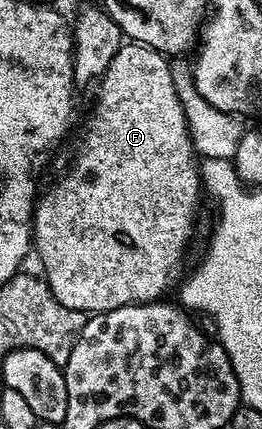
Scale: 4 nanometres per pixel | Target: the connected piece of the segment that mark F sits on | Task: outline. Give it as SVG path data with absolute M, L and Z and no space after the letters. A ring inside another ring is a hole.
M128 41L119 47L117 56L103 73L99 95L95 98L95 107L91 110L91 119L83 130L83 139L79 142L79 155L75 158L75 167L56 184L52 190L38 195L33 215L33 250L39 253L39 262L43 265L42 277L47 287L57 296L65 308L81 310L88 315L103 314L113 308L134 306L136 302L154 302L162 299L171 286L171 281L179 274L183 266L183 253L187 250L187 241L195 230L195 213L199 210L199 190L201 194L201 175L194 144L191 142L189 128L182 111L181 101L173 84L172 63L168 55L139 42Z

